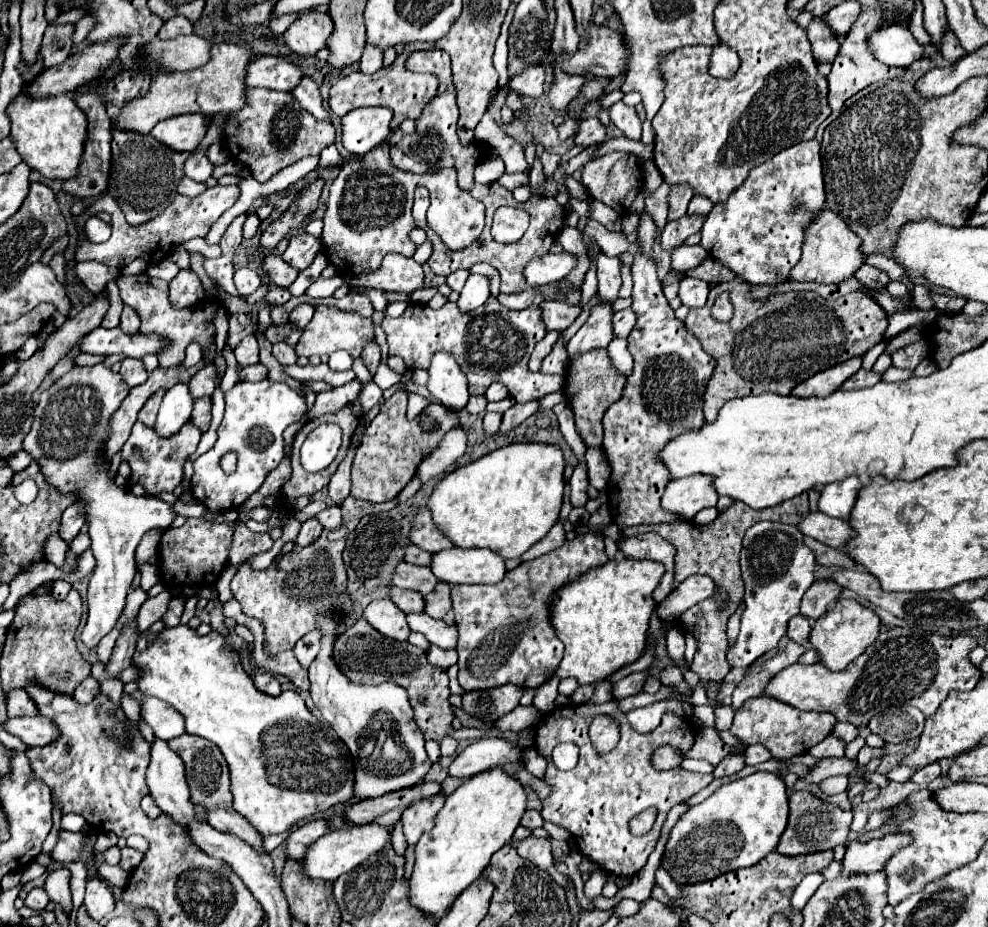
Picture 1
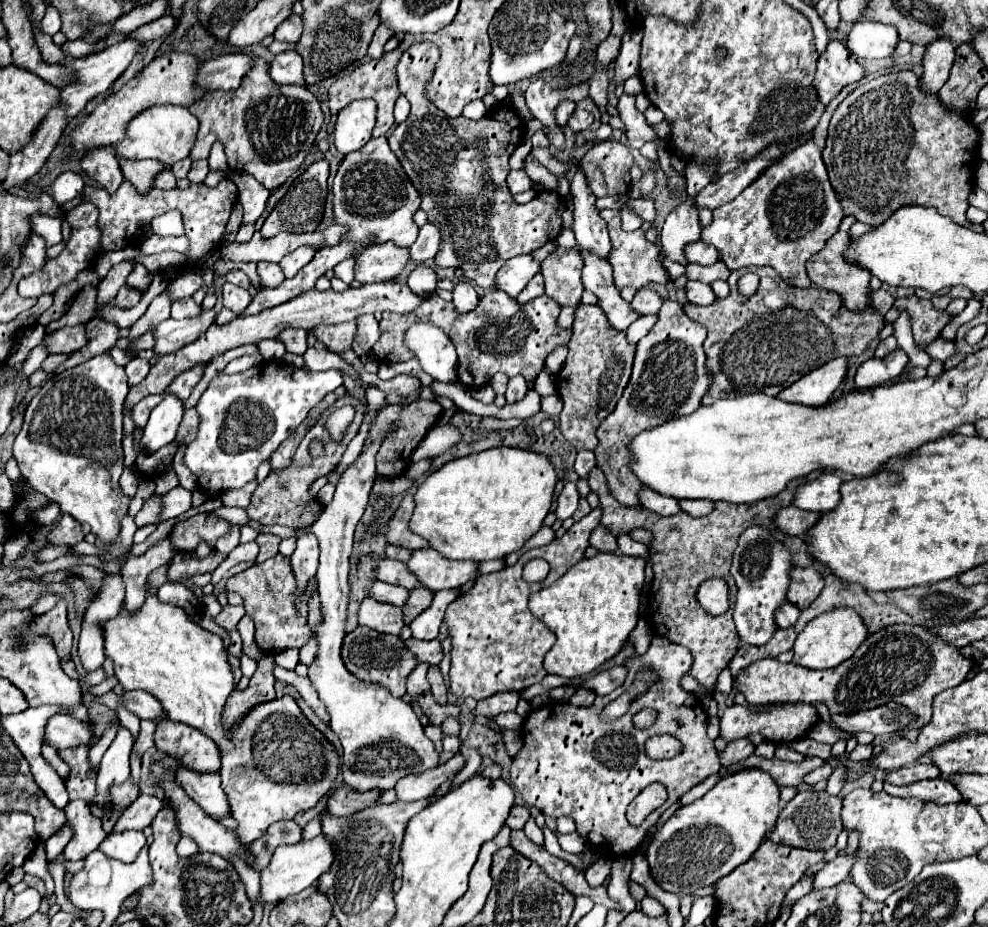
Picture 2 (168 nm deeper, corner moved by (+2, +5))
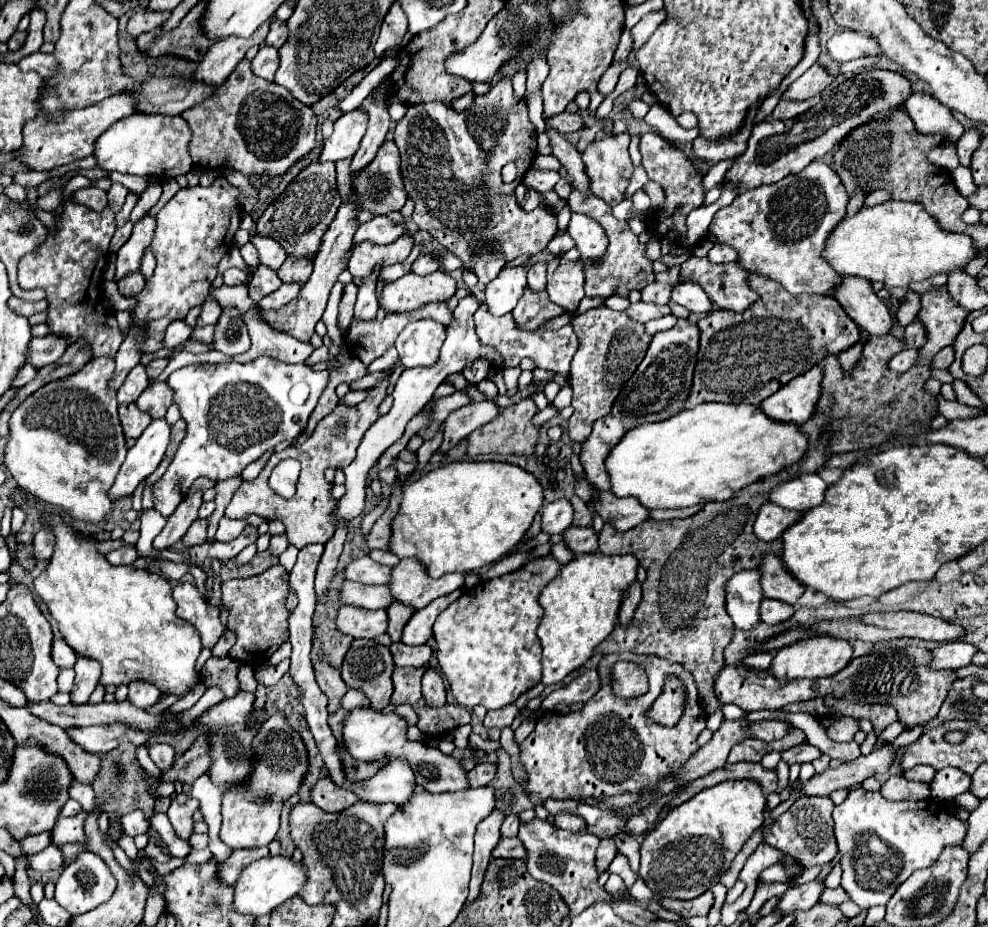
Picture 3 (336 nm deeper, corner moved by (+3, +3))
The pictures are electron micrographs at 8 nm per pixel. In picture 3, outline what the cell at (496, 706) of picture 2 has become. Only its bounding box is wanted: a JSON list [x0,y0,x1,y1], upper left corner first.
[483,705,517,729]

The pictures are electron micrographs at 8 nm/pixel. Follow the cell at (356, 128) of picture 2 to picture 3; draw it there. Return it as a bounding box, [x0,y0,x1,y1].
[319,109,367,163]

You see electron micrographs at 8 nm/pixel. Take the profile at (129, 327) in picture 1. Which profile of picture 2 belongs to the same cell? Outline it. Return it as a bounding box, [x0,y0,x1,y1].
[114,287,142,309]

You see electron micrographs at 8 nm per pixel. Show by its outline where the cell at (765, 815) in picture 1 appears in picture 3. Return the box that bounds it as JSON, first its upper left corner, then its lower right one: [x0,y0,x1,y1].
[639,781,765,899]

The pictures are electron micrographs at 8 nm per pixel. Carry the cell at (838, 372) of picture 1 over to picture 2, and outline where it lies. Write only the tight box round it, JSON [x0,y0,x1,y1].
[780,357,848,407]

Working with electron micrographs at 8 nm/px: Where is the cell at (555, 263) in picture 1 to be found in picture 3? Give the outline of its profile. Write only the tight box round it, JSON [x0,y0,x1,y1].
[485,267,527,317]

